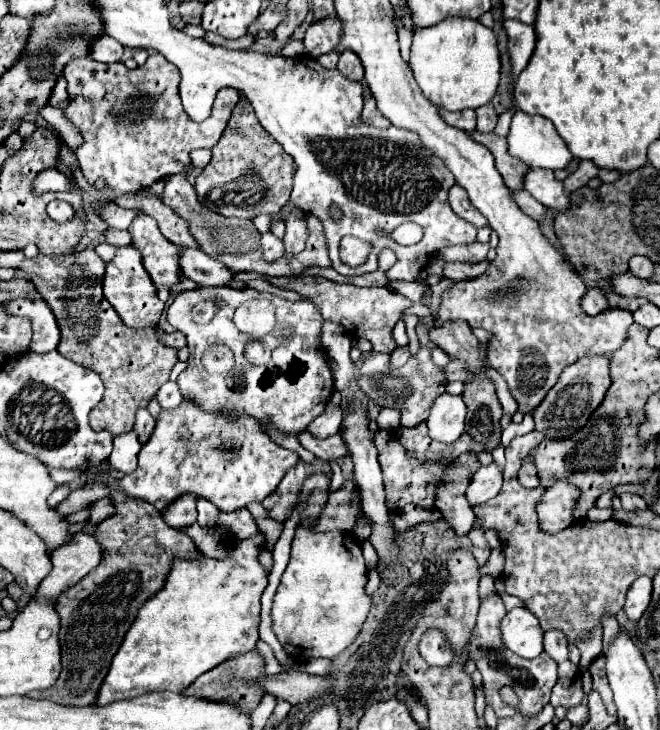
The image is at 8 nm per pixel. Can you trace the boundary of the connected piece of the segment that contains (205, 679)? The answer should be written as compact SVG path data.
M251 650L243 656L235 656L231 660L225 660L223 664L207 670L205 674L201 674L189 688L185 688L183 694L187 696L199 696L199 698L207 698L207 700L219 700L219 702L229 702L233 706L237 706L239 710L249 710L253 712L261 698L265 696L265 692L259 688L259 684L255 684L255 680L265 674L265 660L261 658L261 654L257 650Z

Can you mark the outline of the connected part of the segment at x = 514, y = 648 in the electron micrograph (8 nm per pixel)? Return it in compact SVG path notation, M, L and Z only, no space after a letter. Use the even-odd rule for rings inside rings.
M519 606L505 614L499 624L505 648L523 658L535 658L543 652L543 630L533 612Z

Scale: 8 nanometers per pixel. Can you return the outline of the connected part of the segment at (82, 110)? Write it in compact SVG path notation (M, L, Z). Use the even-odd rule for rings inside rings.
M159 52L135 70L127 70L123 62L103 64L89 56L75 58L63 70L69 82L71 102L65 116L81 130L85 144L77 148L77 160L87 182L105 176L115 192L139 192L153 182L181 174L191 162L189 152L195 148L213 148L227 126L231 110L239 102L235 88L217 92L213 112L203 122L193 122L179 98L179 68Z

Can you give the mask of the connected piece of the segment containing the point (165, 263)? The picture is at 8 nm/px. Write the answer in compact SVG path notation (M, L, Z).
M143 212L131 222L131 244L141 252L143 266L149 272L155 286L173 288L179 276L179 246L165 240L155 220Z

